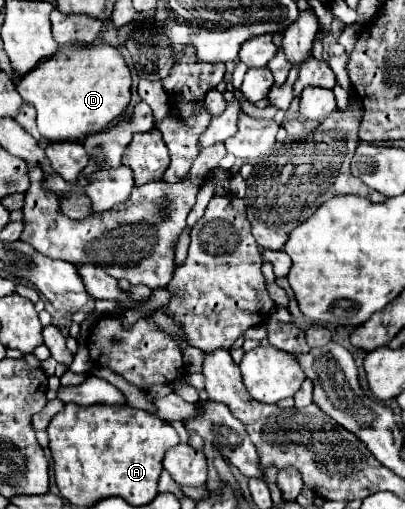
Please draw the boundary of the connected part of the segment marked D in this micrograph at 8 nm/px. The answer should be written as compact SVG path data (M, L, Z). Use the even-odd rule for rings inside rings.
M101 42L93 48L65 44L59 52L21 78L17 92L37 110L37 128L49 140L77 140L107 128L131 100L131 72L121 52Z

